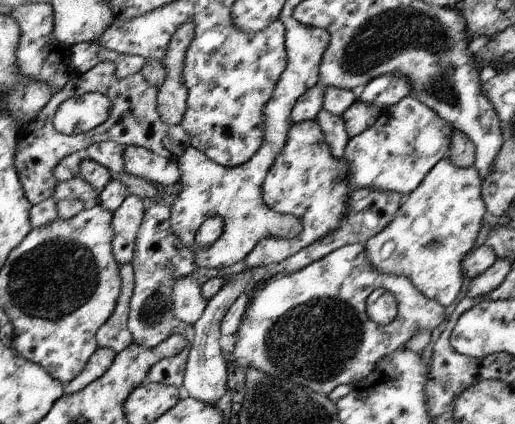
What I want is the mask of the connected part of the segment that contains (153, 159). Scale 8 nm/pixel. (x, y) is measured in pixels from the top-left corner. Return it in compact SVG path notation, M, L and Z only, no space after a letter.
M127 146L125 163L125 172L155 184L162 197L169 194L177 196L182 191L176 159L166 159L144 147Z

